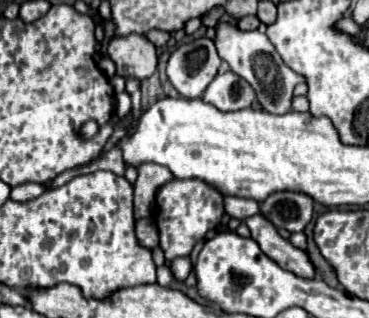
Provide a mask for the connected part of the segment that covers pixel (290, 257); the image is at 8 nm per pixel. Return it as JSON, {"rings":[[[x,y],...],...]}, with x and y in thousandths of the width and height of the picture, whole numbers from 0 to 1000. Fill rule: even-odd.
{"rings":[[[710,673],[667,686],[667,704],[683,730],[683,748],[705,767],[710,792],[732,805],[753,836],[764,836],[780,855],[808,862],[813,874],[851,881],[856,849],[835,811],[835,799],[813,780],[802,780],[786,755],[764,748],[737,698],[726,698]]]}

